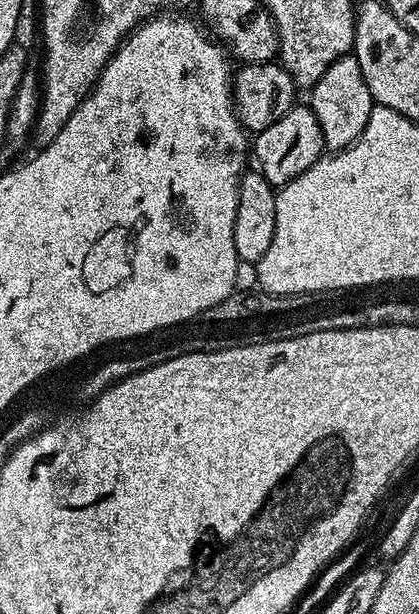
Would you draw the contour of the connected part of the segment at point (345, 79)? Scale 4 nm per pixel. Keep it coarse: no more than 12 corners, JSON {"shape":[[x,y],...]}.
{"shape":[[359,60],[311,87],[329,152],[352,146],[374,108]]}

